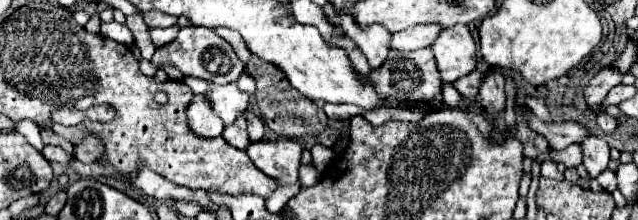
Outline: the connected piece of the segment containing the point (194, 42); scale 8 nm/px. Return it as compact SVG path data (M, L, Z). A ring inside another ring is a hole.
M185 27L185 29L181 29L179 31L179 35L177 35L177 39L173 41L173 43L169 43L167 47L163 47L163 49L159 49L159 51L155 51L155 55L153 55L153 59L151 59L151 63L153 65L163 65L163 63L173 63L173 65L177 65L185 75L191 75L191 77L199 77L199 79L205 79L205 81L211 81L211 83L219 83L219 85L225 85L225 83L233 83L233 81L237 81L239 79L239 75L243 73L243 63L237 59L237 55L235 55L235 51L233 51L233 47L225 41L225 39L221 39L221 37L217 37L215 35L215 31L211 31L211 29L207 29L207 27ZM213 47L217 47L217 49L221 49L229 59L231 59L231 69L225 73L225 75L221 75L221 73L209 73L207 71L207 67L205 67L205 63L203 63L203 53L207 53L209 49L213 49Z

